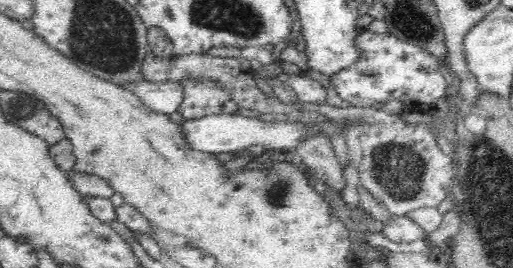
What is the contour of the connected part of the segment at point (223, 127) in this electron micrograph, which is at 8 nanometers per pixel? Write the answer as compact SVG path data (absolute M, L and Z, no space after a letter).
M211 114L197 118L195 120L184 120L183 133L187 135L189 145L196 151L208 152L211 154L225 154L232 152L241 152L247 148L253 148L253 151L269 151L274 152L291 152L294 151L301 142L305 142L307 138L317 138L317 136L324 136L329 141L335 136L344 136L345 130L351 126L359 126L365 124L363 119L341 119L325 120L319 124L304 124L295 119L279 118L275 121L259 120L257 117L249 118L242 115L229 114Z

